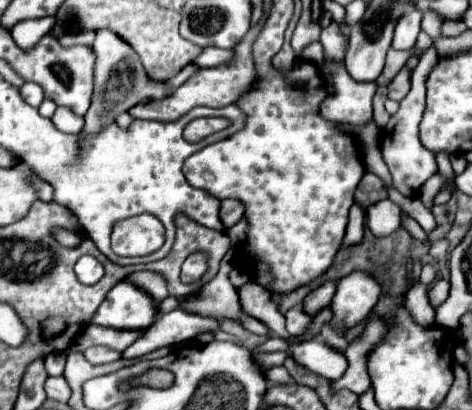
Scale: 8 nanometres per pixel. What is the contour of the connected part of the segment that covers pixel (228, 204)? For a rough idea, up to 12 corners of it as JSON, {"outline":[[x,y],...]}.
{"outline":[[238,199],[222,201],[222,223],[232,227],[244,215]]}

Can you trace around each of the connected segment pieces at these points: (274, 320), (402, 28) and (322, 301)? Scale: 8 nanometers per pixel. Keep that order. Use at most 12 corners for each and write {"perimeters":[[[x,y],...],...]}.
{"perimeters":[[[254,281],[240,289],[240,305],[286,341],[284,315],[268,289]],[[420,11],[400,17],[392,49],[410,49],[421,30]],[[324,281],[304,299],[310,315],[330,305],[336,281]]]}

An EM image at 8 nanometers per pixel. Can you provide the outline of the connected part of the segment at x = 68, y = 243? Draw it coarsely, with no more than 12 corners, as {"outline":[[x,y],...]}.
{"outline":[[56,229],[56,241],[76,247],[80,237],[68,229]]}

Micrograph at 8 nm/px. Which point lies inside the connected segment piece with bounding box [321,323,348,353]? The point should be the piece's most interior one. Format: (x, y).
(331, 338)

